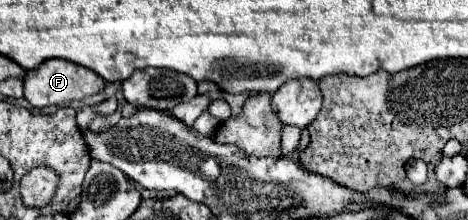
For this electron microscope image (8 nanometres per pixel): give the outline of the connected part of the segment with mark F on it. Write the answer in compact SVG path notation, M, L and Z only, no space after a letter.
M48 59L40 67L26 71L24 75L24 99L34 107L82 101L84 97L94 95L102 89L104 89L104 79L100 79L94 71L74 65L70 61L64 61L64 59Z

